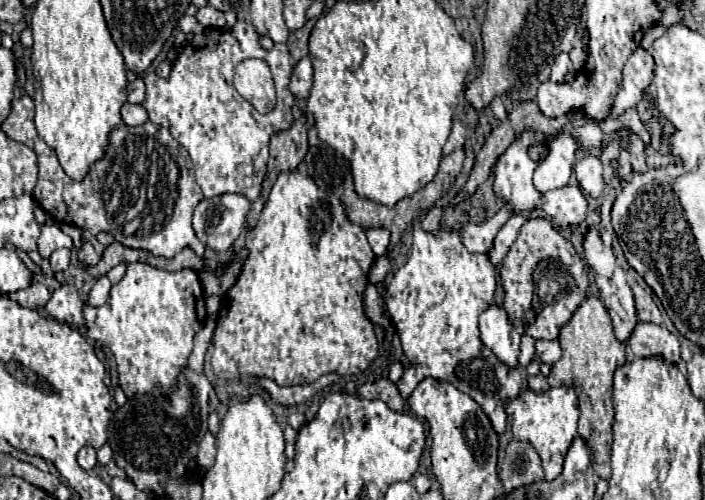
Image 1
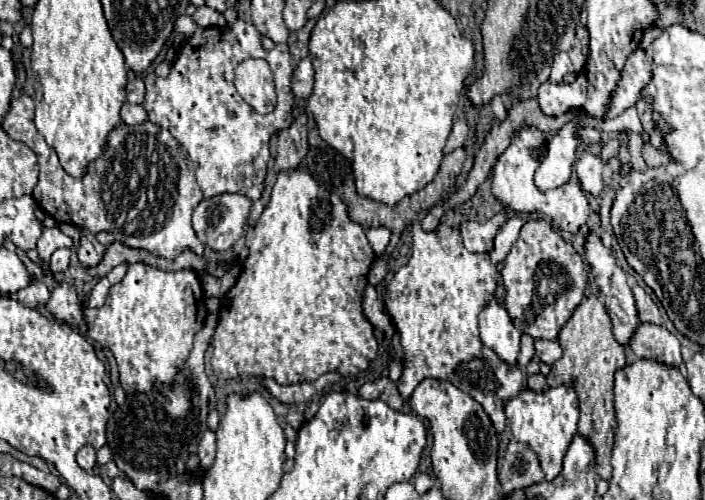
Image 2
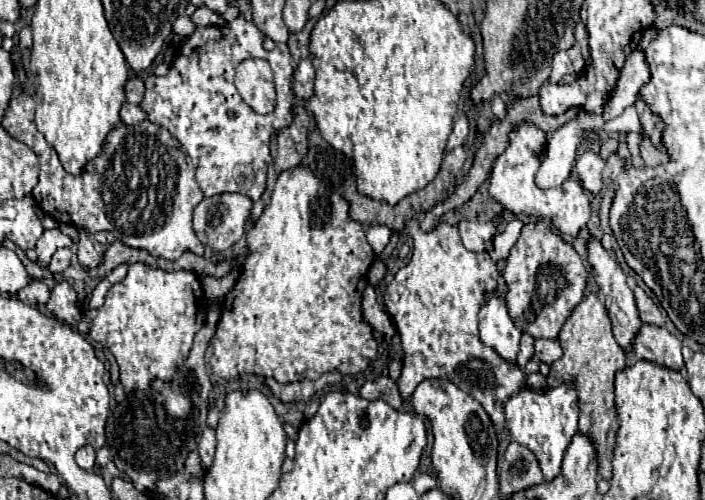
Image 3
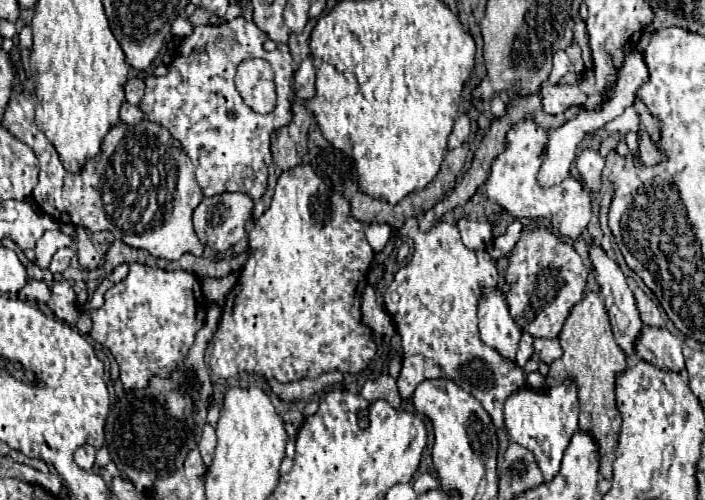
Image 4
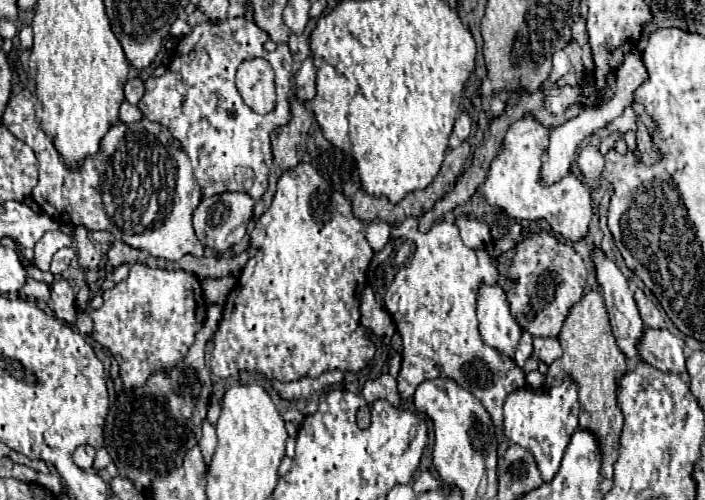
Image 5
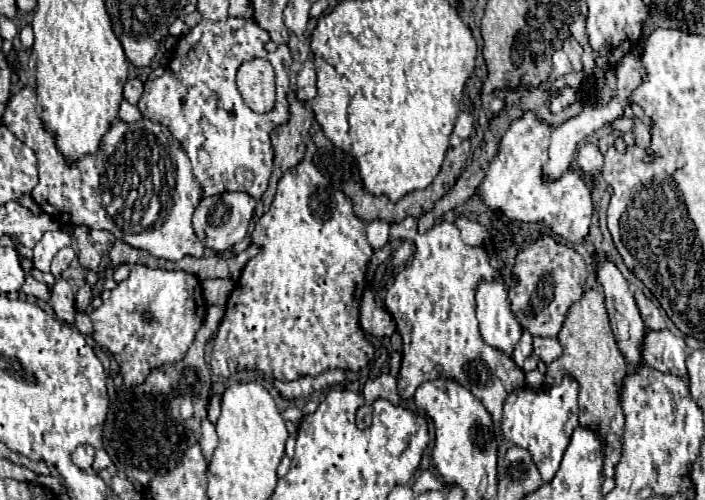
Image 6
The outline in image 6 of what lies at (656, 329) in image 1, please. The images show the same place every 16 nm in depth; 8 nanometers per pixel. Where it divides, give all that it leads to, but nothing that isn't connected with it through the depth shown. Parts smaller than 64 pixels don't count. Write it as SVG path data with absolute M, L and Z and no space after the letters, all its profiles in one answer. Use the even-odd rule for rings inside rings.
M646 330L640 354L648 366L660 372L684 376L686 374L684 348L686 348L684 338L674 336L670 330Z

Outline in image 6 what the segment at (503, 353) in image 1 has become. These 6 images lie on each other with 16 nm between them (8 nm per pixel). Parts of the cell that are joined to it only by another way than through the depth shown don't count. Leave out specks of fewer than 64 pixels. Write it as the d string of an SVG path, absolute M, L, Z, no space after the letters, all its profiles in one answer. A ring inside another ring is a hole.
M496 280L494 284L480 282L476 292L476 304L482 340L488 346L504 352L506 356L512 356L512 348L516 346L516 340L520 340L522 328L510 312L504 284L500 280Z

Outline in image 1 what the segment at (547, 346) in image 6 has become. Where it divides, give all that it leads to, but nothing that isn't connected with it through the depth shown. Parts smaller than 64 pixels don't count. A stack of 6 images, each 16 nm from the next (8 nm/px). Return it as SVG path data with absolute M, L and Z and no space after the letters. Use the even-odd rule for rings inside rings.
M536 340L536 354L542 362L552 366L556 360L560 360L562 350L556 340Z

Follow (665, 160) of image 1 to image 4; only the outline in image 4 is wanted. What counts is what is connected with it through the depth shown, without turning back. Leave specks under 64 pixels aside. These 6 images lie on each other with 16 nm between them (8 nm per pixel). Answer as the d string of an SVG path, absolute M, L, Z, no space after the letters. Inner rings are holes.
M640 126L638 134L640 134L640 154L646 160L646 166L656 166L656 164L664 162L666 156L660 150L656 150L656 146L650 142L650 136L646 134L644 126Z

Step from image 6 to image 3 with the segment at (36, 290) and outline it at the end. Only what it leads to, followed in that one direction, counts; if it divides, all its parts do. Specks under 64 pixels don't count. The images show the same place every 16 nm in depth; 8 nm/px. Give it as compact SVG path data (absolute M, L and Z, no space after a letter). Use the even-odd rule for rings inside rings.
M32 280L26 288L22 288L15 298L24 302L24 304L30 304L30 306L38 306L38 304L46 304L48 298L50 298L50 290L44 282L40 280Z

